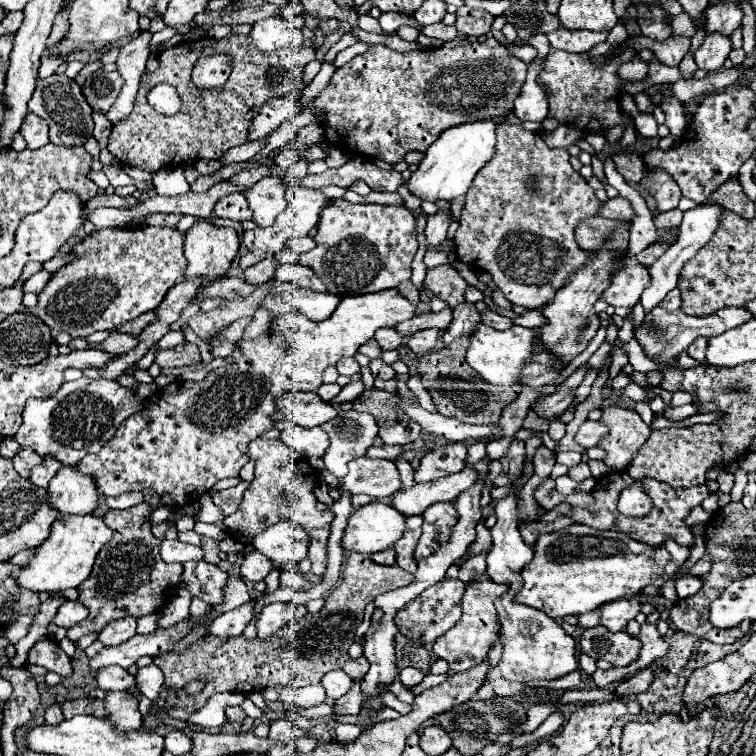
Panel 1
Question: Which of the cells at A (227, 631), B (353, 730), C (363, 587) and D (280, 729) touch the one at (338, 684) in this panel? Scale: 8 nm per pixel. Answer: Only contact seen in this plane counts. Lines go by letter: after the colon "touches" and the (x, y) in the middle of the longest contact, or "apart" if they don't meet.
A: apart
B: apart
C: touches (337, 669)
D: apart

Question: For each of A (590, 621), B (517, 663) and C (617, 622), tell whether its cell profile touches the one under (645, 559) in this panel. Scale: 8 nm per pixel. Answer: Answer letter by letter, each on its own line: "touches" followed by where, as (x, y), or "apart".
A: touches (586, 612)
B: touches (535, 607)
C: touches (617, 599)

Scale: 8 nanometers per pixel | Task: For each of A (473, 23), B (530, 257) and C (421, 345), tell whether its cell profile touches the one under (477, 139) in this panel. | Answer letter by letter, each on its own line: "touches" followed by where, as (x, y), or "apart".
A: apart
B: touches (485, 163)
C: apart

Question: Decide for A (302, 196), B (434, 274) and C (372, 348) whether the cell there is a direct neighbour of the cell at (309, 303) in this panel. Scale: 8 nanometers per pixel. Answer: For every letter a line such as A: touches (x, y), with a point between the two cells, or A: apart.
A: apart
B: apart
C: apart

